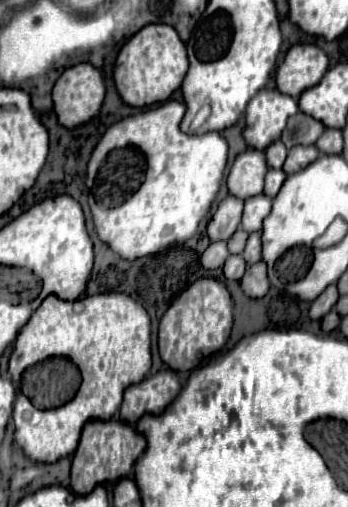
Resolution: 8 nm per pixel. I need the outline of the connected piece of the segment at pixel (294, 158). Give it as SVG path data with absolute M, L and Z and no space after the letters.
M296 146L288 152L288 158L284 162L284 172L286 174L294 174L302 168L306 168L308 164L312 164L318 158L318 150L314 146Z

